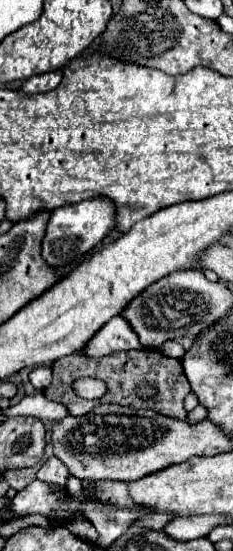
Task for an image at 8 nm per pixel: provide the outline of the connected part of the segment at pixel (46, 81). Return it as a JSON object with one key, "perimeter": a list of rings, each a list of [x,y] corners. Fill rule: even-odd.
{"perimeter":[[[45,72],[45,74],[39,74],[39,76],[29,78],[29,80],[21,86],[21,92],[27,92],[27,94],[49,92],[49,90],[57,88],[59,82],[61,82],[61,72]]]}

